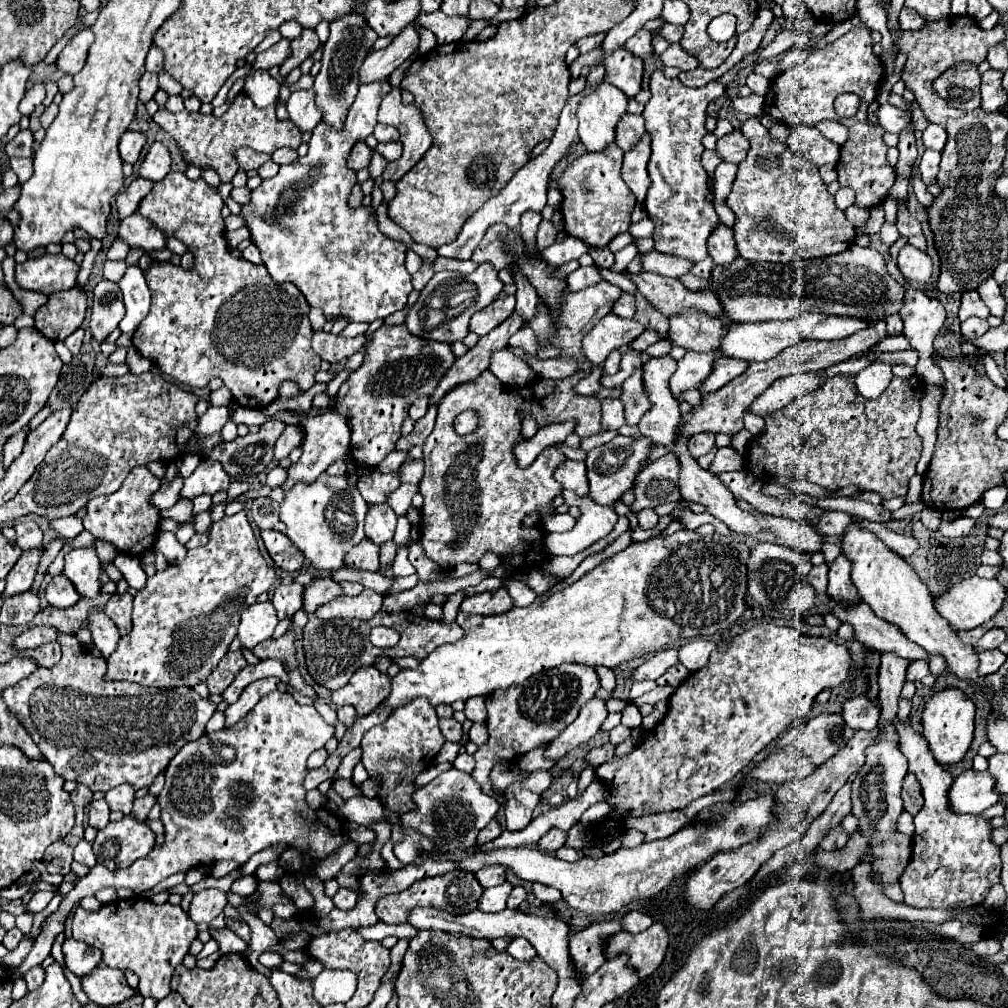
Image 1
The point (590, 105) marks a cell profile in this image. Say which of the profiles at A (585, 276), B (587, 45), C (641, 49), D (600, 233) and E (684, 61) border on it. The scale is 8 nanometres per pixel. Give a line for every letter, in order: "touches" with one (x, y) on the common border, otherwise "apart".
A: apart
B: apart
C: apart
D: touches (601, 149)
E: apart

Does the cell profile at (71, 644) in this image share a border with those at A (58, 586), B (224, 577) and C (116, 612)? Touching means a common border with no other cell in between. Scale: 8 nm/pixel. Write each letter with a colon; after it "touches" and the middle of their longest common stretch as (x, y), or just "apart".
A: apart
B: touches (139, 683)
C: apart

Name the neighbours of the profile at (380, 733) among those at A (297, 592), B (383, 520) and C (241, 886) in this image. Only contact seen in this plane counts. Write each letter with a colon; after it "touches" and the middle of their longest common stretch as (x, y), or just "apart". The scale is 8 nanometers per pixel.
A: apart
B: apart
C: apart

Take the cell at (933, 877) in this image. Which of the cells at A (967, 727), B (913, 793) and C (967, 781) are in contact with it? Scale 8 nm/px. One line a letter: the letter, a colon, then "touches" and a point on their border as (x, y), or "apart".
A: touches (931, 752)
B: touches (920, 791)
C: touches (951, 807)

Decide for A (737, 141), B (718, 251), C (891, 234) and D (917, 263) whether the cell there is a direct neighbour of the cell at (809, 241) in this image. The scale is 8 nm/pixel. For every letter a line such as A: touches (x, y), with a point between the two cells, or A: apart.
A: touches (749, 145)
B: touches (734, 243)
C: apart
D: apart

